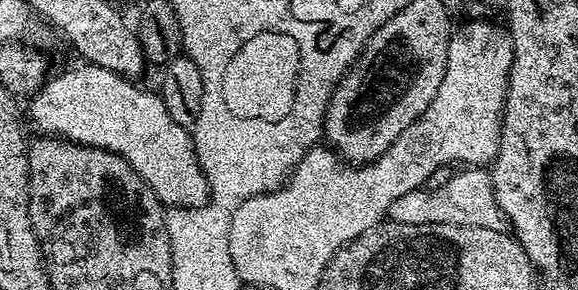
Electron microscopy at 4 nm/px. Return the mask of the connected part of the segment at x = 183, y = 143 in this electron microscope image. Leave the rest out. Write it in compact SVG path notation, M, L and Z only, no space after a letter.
M78 65L82 66L43 81L42 89L29 99L30 122L38 129L37 133L120 155L132 164L132 168L136 168L148 188L156 192L163 207L206 205L210 197L210 183L204 166L202 170L194 155L191 131L168 116L161 97L108 68Z

